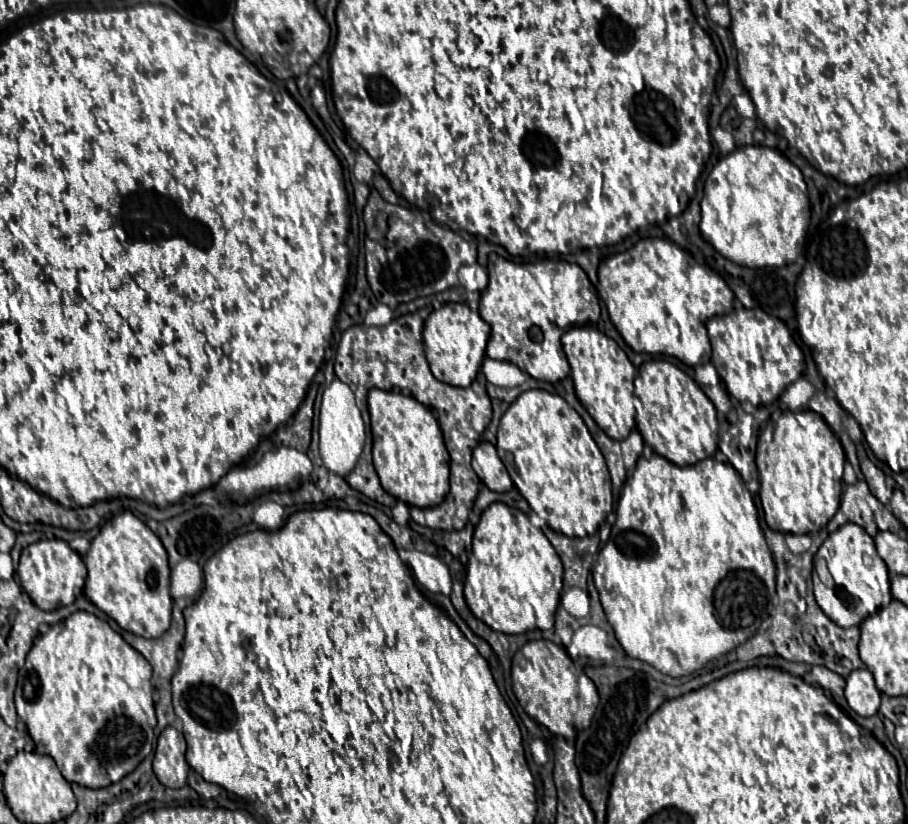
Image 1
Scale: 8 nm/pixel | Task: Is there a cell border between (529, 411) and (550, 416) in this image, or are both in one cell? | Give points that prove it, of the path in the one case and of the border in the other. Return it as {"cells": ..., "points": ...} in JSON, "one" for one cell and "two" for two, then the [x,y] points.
{"cells":"one","points":[[538,397],[546,397]]}

